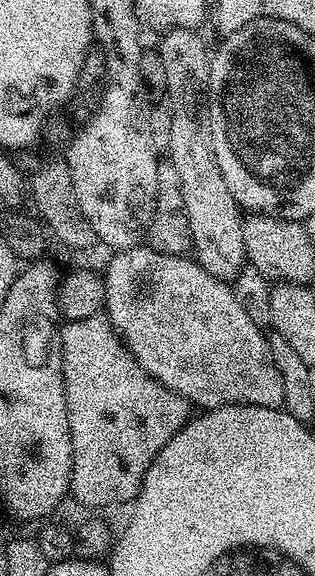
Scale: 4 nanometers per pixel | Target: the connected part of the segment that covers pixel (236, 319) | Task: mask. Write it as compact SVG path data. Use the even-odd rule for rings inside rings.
M135 245L119 250L118 255L104 270L106 282L106 304L105 314L108 316L114 330L122 337L123 343L133 353L134 359L147 371L156 381L160 381L166 387L170 387L178 395L184 396L191 405L203 409L212 407L227 407L237 403L247 403L257 407L281 408L284 403L284 384L281 380L280 369L276 367L273 353L270 351L270 340L267 332L248 317L244 305L235 297L233 290L223 280L212 277L200 264L190 257L180 255L165 255L159 251L153 251L148 245Z

